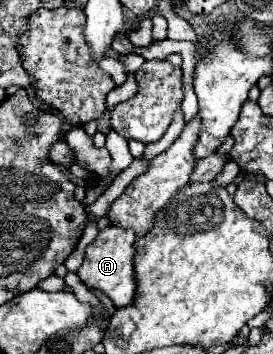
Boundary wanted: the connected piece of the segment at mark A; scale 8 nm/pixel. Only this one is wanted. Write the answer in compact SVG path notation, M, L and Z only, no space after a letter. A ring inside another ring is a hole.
M107 226L99 230L97 238L87 246L83 264L77 270L77 276L87 288L101 290L115 308L127 306L135 296L135 276L133 276L133 254L135 254L135 234L133 230L121 230L115 226Z

